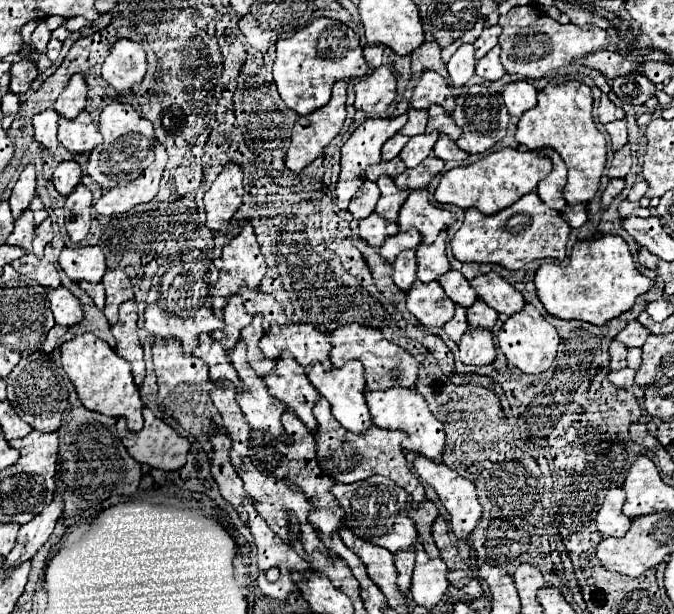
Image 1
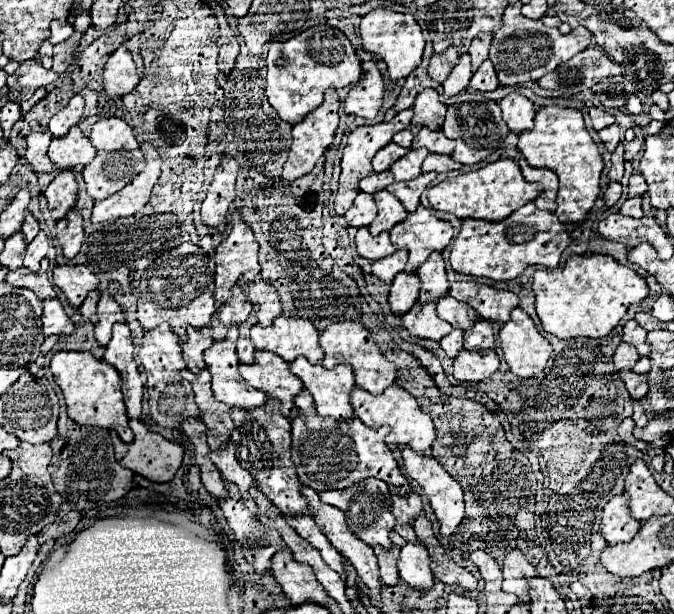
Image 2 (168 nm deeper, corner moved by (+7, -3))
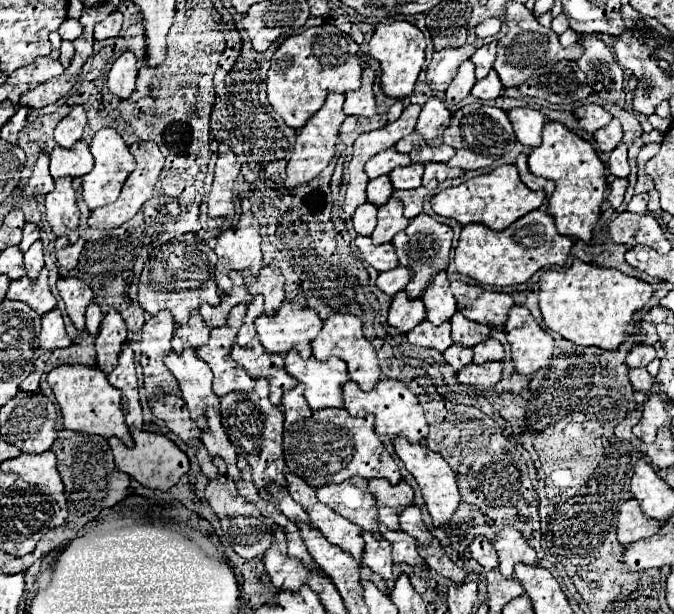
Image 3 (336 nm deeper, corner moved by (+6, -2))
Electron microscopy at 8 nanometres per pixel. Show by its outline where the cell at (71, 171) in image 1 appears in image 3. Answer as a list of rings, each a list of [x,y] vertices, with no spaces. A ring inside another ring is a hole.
[[[59,177],[55,181],[55,189],[45,195],[45,207],[47,221],[51,223],[55,235],[67,235],[69,241],[75,241],[79,237],[79,207],[75,189],[71,187],[71,177]]]

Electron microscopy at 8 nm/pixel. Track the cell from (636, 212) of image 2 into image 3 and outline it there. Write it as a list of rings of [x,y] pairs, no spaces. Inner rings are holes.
[[[647,193],[633,195],[633,199],[631,199],[631,201],[629,201],[629,205],[627,205],[627,211],[643,215],[643,213],[647,213],[647,201],[649,201],[649,195],[647,195]]]

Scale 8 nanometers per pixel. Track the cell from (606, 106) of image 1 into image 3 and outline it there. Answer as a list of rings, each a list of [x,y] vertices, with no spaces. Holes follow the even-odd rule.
[[[581,105],[581,107],[575,109],[575,115],[579,117],[581,129],[585,129],[585,131],[589,131],[589,133],[597,131],[599,127],[607,125],[607,123],[613,119],[611,113],[607,113],[607,111],[605,111],[603,107],[599,107],[599,105]]]

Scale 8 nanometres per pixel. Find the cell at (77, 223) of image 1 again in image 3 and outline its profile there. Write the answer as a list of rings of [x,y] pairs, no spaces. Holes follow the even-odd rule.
[[[59,237],[55,241],[55,255],[57,255],[57,261],[67,267],[67,269],[73,269],[79,261],[79,253],[83,249],[83,241],[75,241],[75,243],[69,243],[67,237]]]

